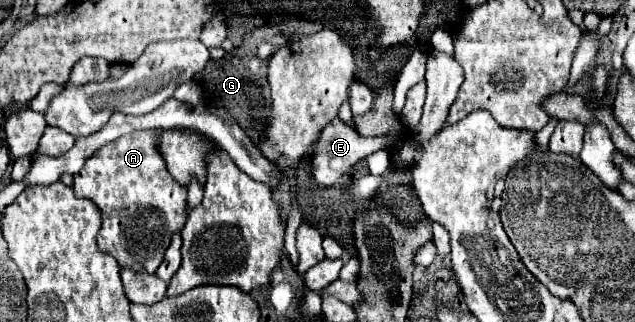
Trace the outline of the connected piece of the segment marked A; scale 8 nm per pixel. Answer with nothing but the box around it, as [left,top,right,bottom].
[73,129,187,273]

